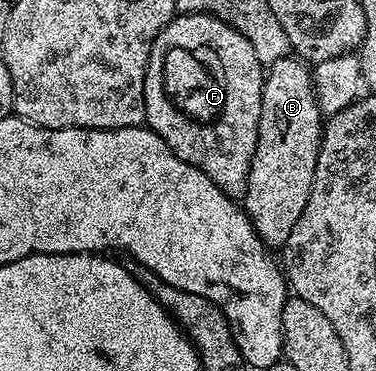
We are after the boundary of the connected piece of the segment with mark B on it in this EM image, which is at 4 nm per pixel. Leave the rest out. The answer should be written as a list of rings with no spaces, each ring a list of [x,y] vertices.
[[[296,56],[281,58],[268,67],[263,78],[255,156],[251,160],[243,195],[245,213],[249,215],[257,235],[270,248],[284,247],[287,236],[291,236],[291,228],[299,224],[299,216],[303,216],[303,208],[307,208],[307,200],[311,196],[311,184],[315,176],[315,164],[321,151],[322,133],[323,115],[317,106],[317,91],[310,67]]]

